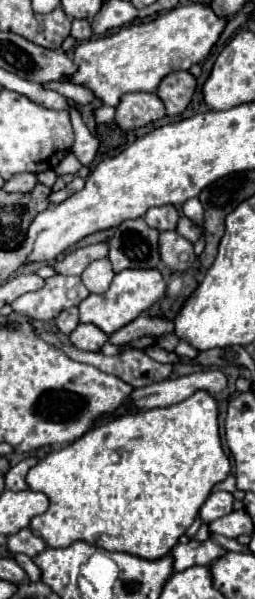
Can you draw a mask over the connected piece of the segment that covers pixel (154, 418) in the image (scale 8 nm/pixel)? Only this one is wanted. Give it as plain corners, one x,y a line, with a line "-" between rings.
195,392
187,400
183,400
179,404
173,404
169,408
153,408
153,410
143,410
143,412
137,412
137,414
119,416
119,418
115,418
111,422
105,422
105,424
89,430
85,436
81,436
73,444
47,454
37,466
33,466
29,470
27,484
29,484
31,490
47,494
51,506
49,506
49,510
45,514
39,514
39,516
33,518
31,524
29,524
29,528
31,528
31,532
35,536
43,538
45,544
51,546
51,548
65,548
65,546
71,546
73,542
83,540
83,542
93,544
93,546
99,546
103,550
117,550
117,552
127,552
127,554
133,554
133,556
139,556
139,558
145,558
145,560
159,560
159,558
163,558
163,556
169,554
169,548
173,548
179,542
179,536
183,536
185,530
193,524
199,508
203,506
203,502
211,494
211,488
215,484
223,482
229,476
230,472
231,462
225,455
223,448
221,448
221,444
219,444
217,404
215,404
215,400
207,392

